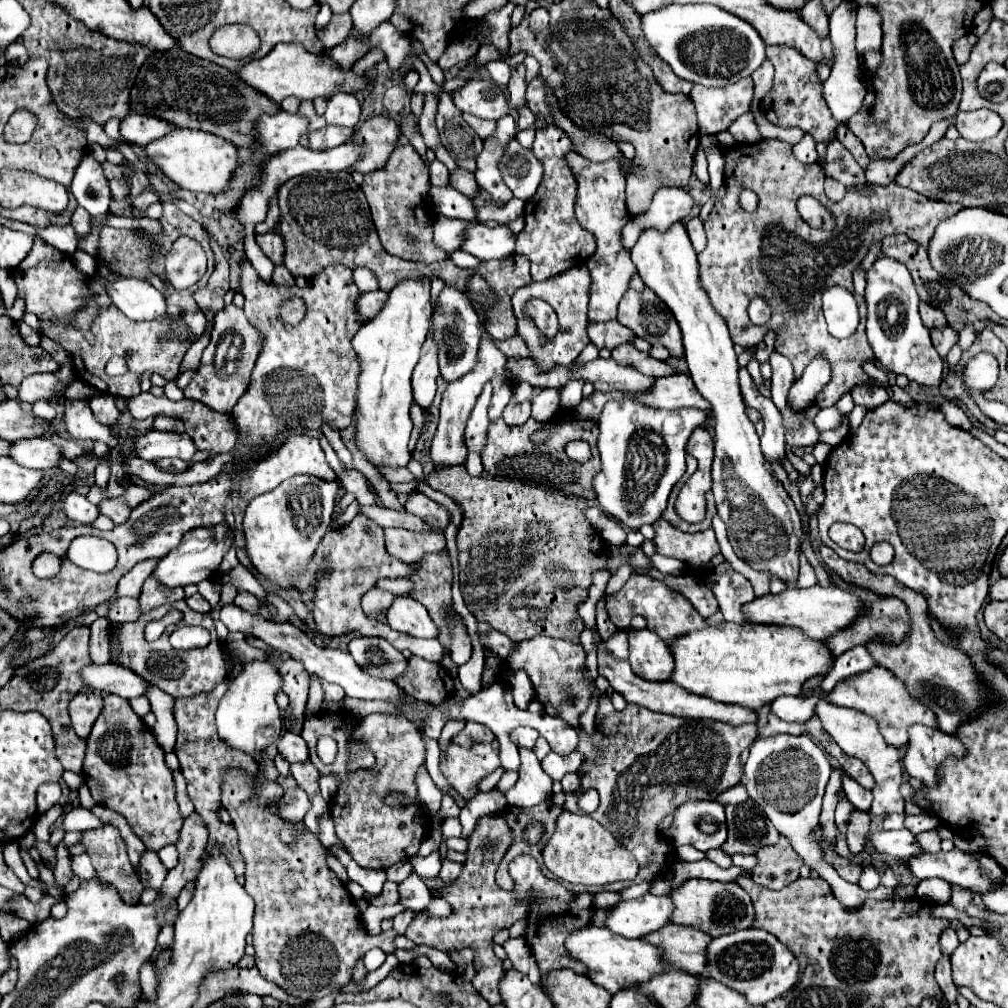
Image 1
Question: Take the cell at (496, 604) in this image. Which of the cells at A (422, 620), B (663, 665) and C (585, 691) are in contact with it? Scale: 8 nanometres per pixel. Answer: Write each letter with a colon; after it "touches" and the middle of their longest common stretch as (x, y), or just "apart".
A: apart
B: apart
C: touches (549, 637)

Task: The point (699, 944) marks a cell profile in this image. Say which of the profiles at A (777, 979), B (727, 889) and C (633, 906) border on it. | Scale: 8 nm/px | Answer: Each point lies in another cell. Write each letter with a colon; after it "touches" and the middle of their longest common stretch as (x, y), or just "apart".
A: touches (707, 957)
B: touches (694, 927)
C: touches (656, 930)

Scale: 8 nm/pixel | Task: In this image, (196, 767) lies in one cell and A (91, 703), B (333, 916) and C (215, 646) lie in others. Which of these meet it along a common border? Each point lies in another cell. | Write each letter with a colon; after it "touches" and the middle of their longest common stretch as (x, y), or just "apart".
A: apart
B: touches (223, 780)
C: touches (201, 692)

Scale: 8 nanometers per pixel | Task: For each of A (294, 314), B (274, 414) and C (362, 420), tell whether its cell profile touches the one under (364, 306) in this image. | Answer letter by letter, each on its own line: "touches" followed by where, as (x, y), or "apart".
A: apart
B: touches (355, 309)
C: touches (379, 309)

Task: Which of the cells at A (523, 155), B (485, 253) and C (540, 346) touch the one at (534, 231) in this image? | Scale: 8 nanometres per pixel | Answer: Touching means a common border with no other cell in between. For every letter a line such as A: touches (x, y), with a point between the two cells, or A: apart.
A: touches (542, 172)
B: touches (515, 244)
C: touches (557, 274)

